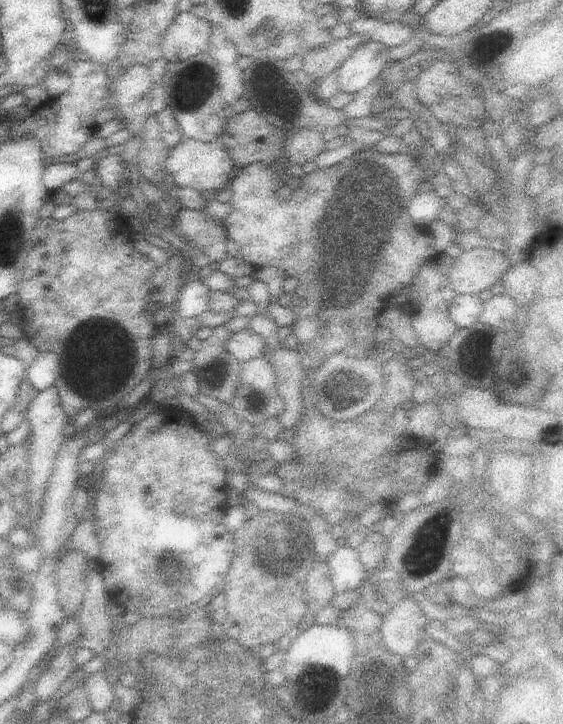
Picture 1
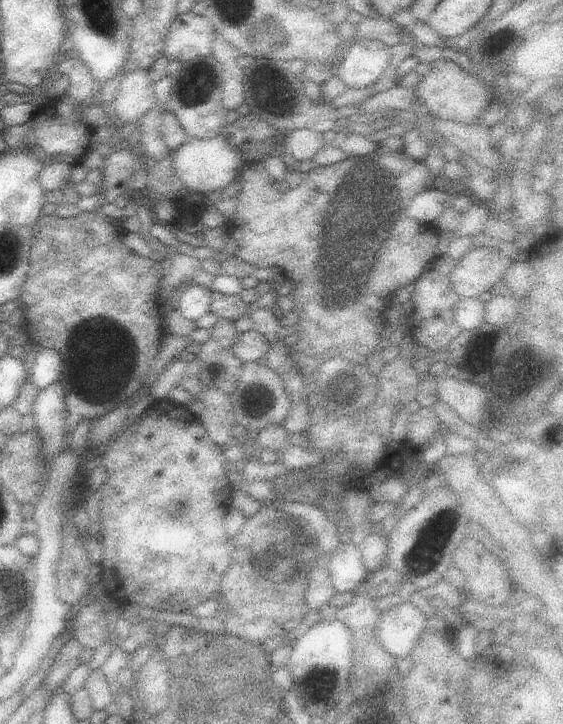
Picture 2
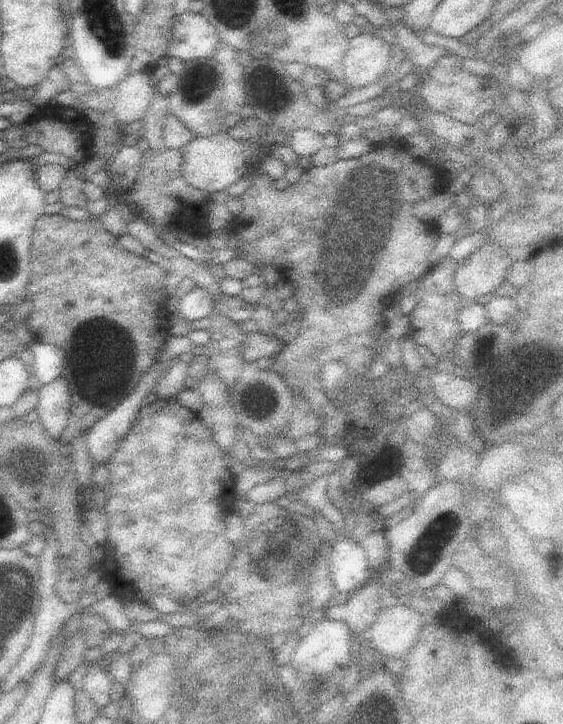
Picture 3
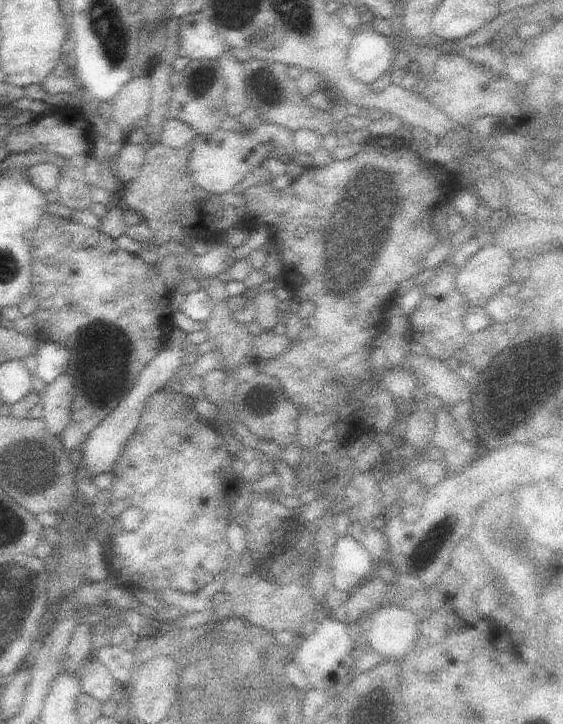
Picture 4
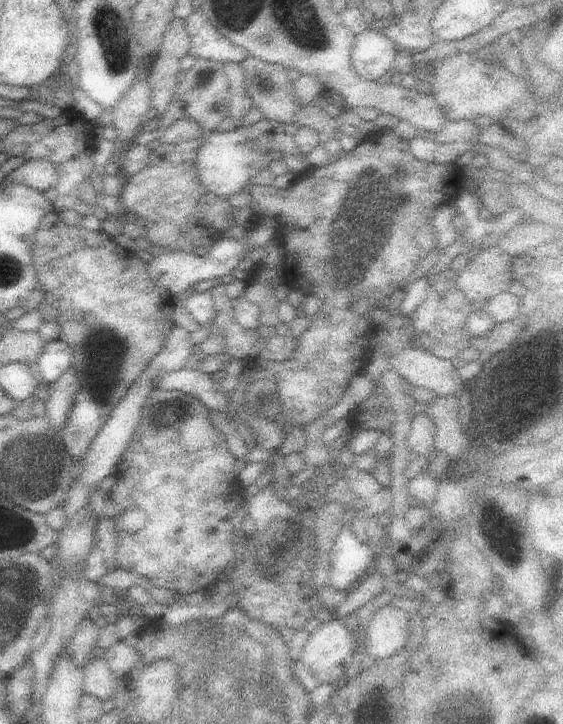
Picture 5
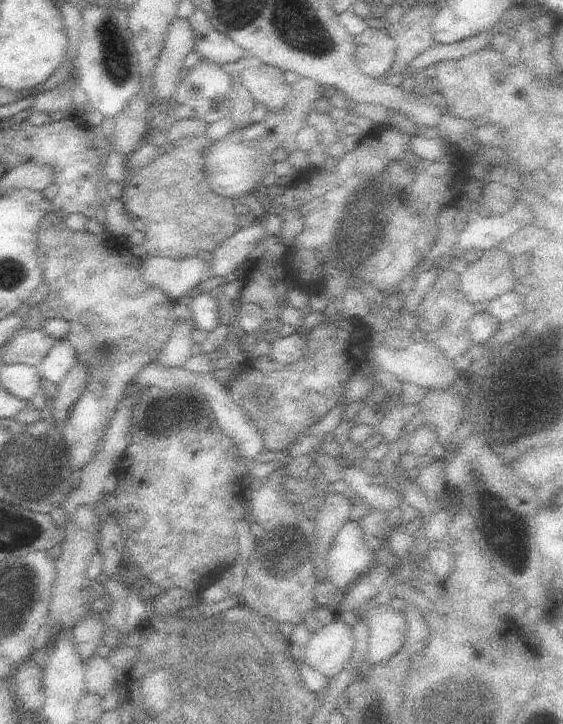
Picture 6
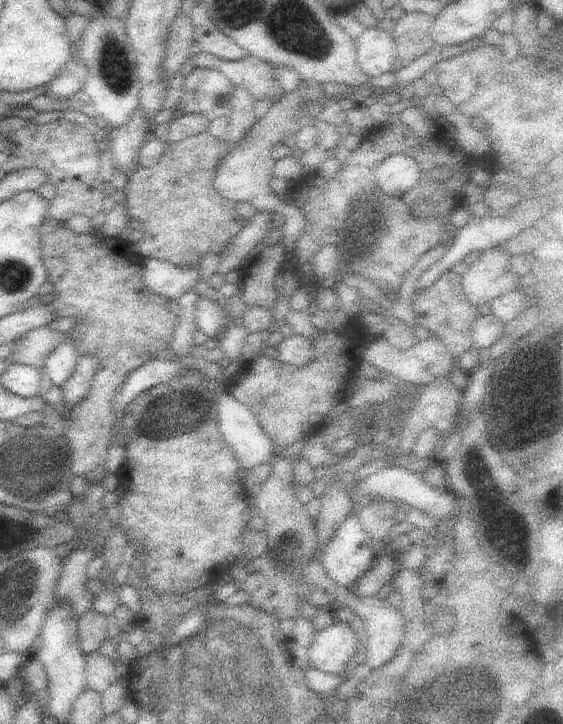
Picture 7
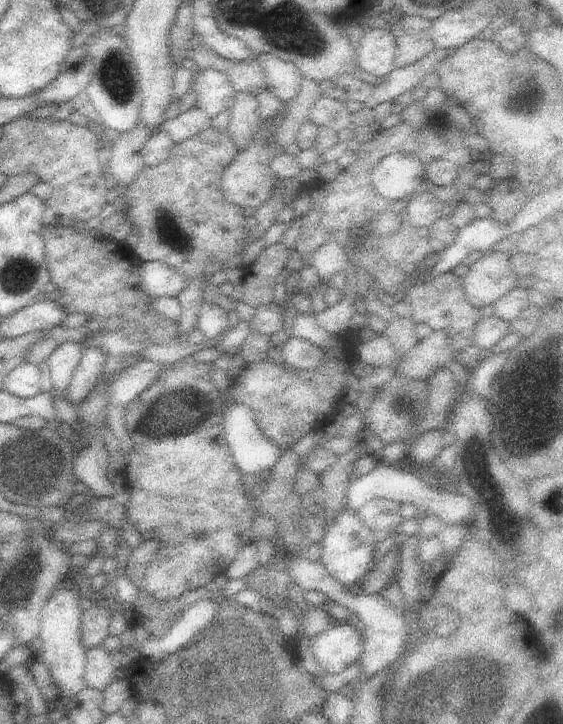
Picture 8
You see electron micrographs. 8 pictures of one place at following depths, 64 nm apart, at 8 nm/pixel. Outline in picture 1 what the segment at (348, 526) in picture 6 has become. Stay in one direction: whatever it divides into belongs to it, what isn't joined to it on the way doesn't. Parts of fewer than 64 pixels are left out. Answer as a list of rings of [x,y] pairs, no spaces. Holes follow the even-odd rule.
[[[339,546],[331,560],[329,560],[329,580],[335,588],[335,592],[345,592],[345,590],[359,590],[361,584],[365,582],[365,570],[358,556],[347,546]]]

